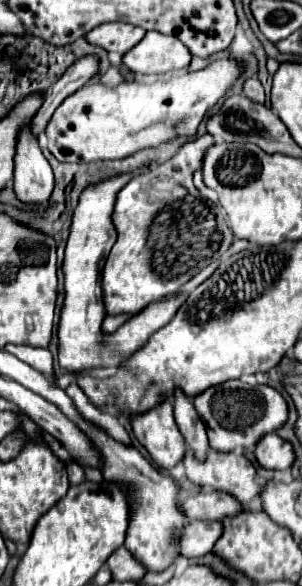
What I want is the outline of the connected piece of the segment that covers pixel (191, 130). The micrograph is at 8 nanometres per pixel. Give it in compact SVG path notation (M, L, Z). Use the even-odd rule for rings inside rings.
M220 58L198 72L186 72L172 78L158 78L152 82L122 82L114 88L104 84L92 84L86 88L80 88L72 96L68 96L50 118L44 134L48 136L48 150L54 154L60 162L94 162L94 160L116 160L126 158L128 154L146 148L146 146L158 146L164 140L170 138L184 138L194 136L198 124L206 118L206 110L210 110L234 84L238 74L242 72L242 66L236 60Z

